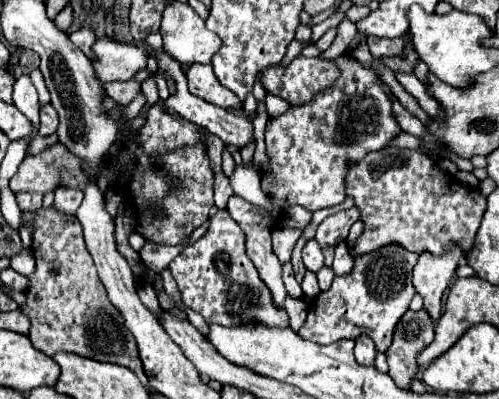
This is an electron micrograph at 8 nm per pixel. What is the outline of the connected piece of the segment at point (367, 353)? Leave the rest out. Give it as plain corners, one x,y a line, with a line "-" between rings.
361,334
355,340
355,358
357,358
357,362
363,364
363,366
373,366
375,364
375,354
377,354
375,342
371,342
369,336

